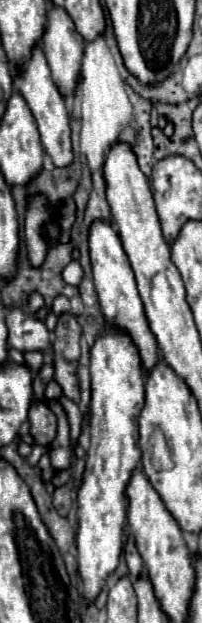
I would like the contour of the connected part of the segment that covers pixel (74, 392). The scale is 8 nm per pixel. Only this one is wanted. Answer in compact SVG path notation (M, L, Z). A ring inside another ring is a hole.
M71 313L59 315L55 327L55 339L53 339L55 381L61 385L63 395L75 403L79 403L79 381L77 381L79 337L81 337L81 327L75 315Z

